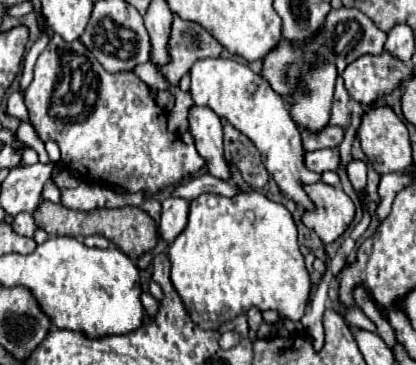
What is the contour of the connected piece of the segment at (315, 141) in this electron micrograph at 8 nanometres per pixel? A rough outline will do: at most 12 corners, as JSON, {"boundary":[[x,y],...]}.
{"boundary":[[327,125],[313,135],[303,131],[303,149],[339,147],[345,131]]}

